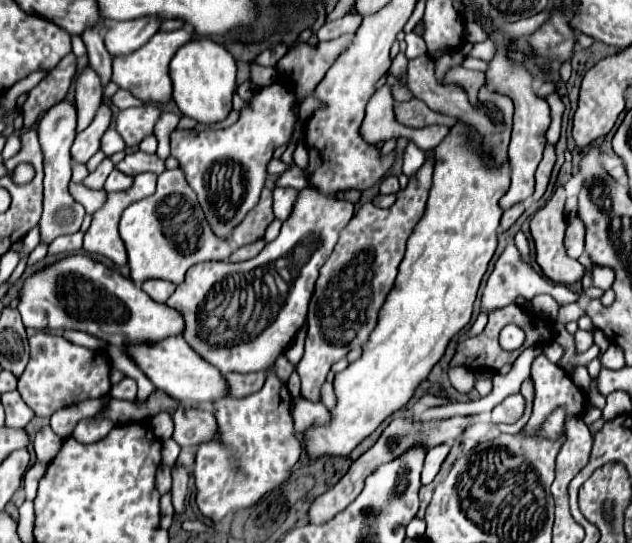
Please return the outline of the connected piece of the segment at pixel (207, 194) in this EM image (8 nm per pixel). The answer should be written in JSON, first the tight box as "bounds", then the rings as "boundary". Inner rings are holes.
{"bounds":[172,82,294,238],"boundary":[[[274,82],[272,86],[262,88],[258,96],[250,100],[250,108],[240,110],[238,122],[226,130],[206,130],[196,136],[190,134],[190,130],[172,132],[172,156],[180,160],[180,168],[198,194],[206,220],[218,238],[230,238],[234,228],[258,204],[266,180],[266,164],[270,162],[274,148],[288,144],[294,130],[294,104],[294,84]]]}

